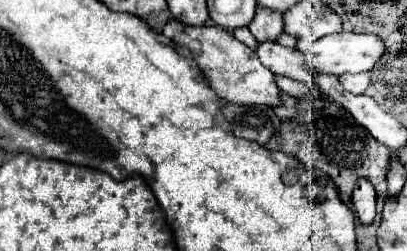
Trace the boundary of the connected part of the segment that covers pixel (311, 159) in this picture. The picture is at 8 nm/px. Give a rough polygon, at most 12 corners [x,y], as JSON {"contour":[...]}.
{"contour":[[300,101],[266,147],[322,167],[346,205],[388,195],[390,151],[340,107]]}

